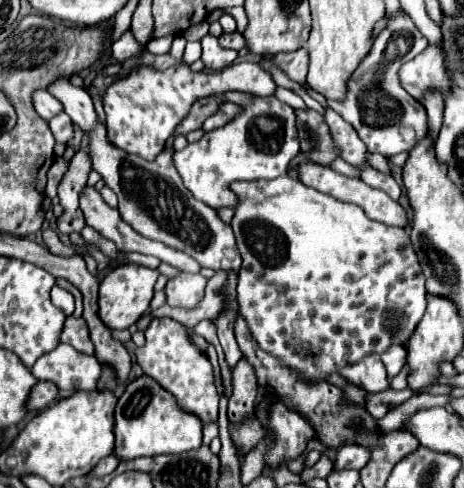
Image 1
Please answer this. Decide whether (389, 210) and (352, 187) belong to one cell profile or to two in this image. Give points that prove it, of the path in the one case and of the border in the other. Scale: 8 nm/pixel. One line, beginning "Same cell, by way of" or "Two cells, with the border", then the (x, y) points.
Same cell, by way of (389, 209)

